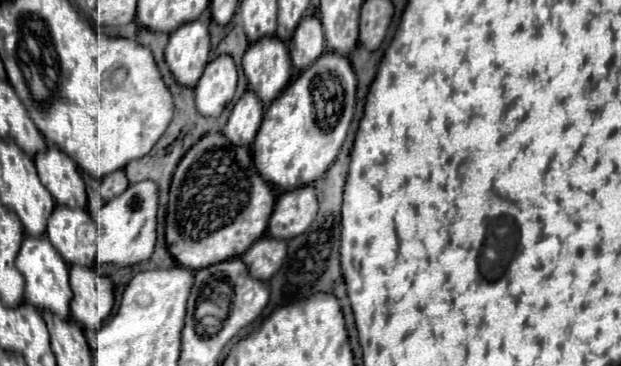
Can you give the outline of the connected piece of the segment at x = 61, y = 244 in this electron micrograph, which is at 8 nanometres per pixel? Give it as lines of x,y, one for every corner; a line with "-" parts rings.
56,206
48,218
46,238
66,264
92,268
96,256
96,236
96,226
84,208

